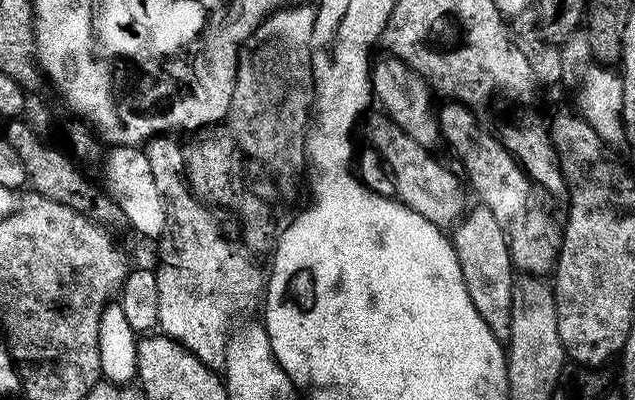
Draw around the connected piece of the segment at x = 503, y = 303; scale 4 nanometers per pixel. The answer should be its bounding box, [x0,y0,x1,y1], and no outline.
[451,206,515,342]

